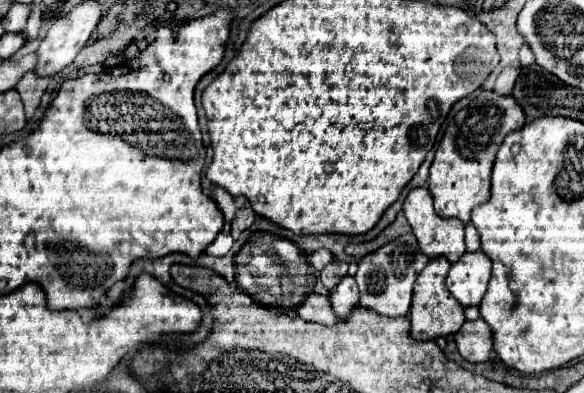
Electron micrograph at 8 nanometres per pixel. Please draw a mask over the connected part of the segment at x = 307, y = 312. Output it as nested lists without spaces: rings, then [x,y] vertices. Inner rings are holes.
[[[310,293],[306,297],[306,301],[298,307],[298,315],[306,321],[314,321],[314,323],[322,323],[322,325],[334,325],[338,321],[330,299],[326,295],[318,295],[318,293]]]

